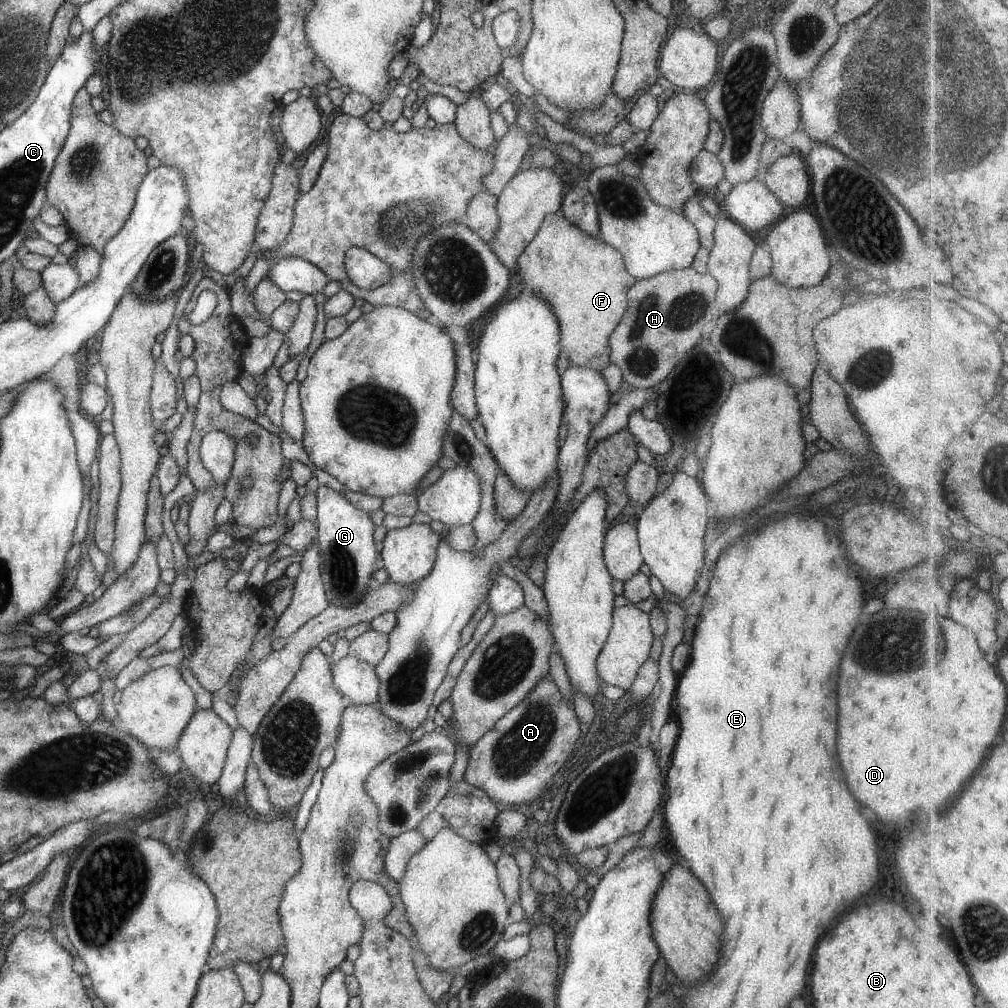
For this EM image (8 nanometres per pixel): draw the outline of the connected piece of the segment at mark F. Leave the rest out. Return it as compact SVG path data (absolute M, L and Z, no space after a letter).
M549 213L516 258L516 265L523 284L530 288L529 292L534 289L534 293L547 302L557 319L561 342L556 360L557 370L563 372L566 368L580 366L601 372L610 362L608 336L621 320L626 309L626 292L636 281L625 270L621 254L598 237L585 234L563 215Z

